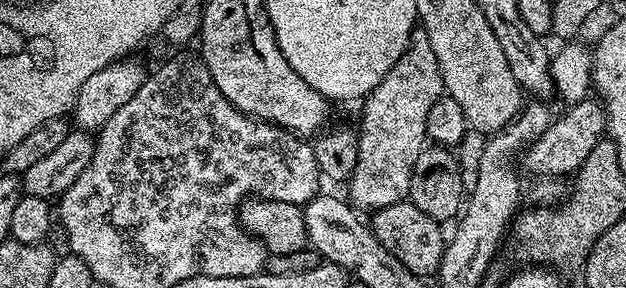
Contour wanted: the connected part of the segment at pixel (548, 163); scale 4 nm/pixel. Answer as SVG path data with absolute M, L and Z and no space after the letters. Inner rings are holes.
M589 97L571 104L564 116L553 118L544 134L527 148L528 167L536 177L571 176L590 157L590 149L605 138L608 115L604 112L604 104Z

